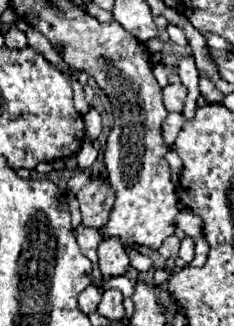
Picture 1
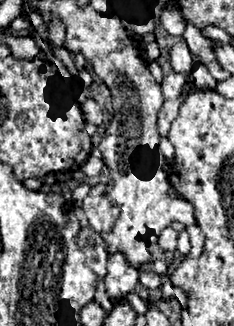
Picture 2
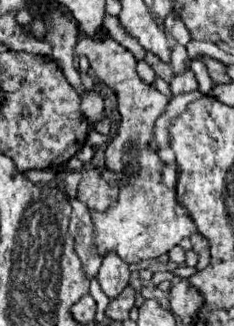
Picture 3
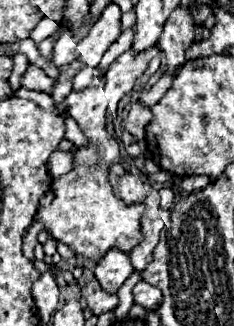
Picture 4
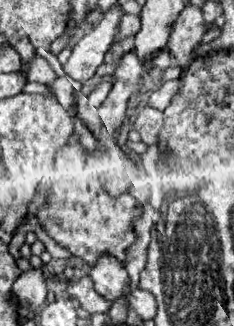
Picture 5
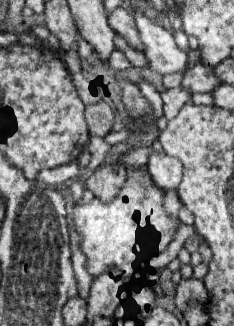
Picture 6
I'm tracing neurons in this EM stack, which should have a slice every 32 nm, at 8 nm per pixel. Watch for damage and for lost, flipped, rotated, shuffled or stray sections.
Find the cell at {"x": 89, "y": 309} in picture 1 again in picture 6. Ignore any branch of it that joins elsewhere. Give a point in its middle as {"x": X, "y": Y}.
{"x": 74, "y": 315}

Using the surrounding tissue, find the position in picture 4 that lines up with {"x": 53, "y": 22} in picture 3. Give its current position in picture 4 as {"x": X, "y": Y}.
{"x": 184, "y": 25}

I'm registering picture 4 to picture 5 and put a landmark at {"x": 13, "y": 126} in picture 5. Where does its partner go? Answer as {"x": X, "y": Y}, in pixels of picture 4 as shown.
{"x": 3, "y": 130}

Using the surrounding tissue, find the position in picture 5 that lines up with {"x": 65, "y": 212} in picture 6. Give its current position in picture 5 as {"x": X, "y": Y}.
{"x": 167, "y": 223}

